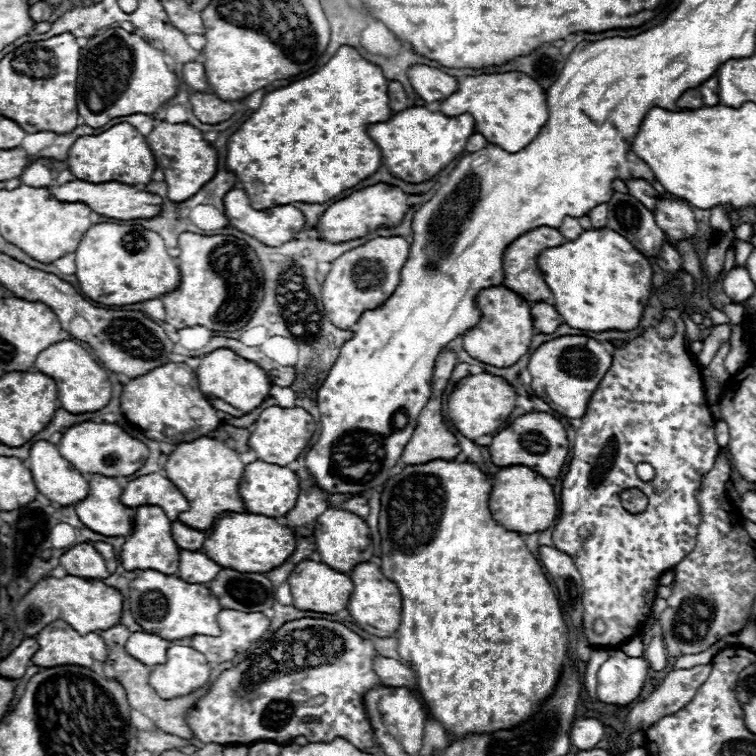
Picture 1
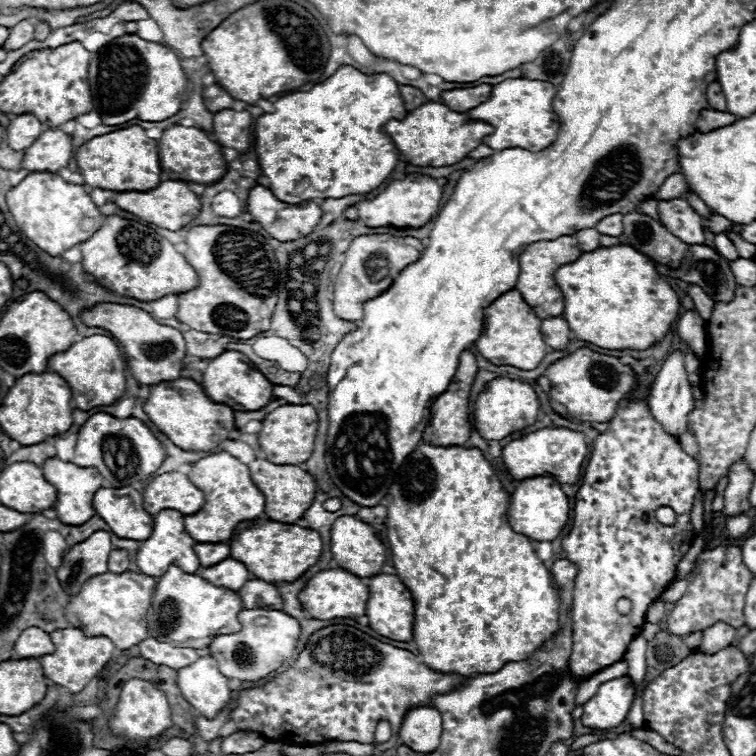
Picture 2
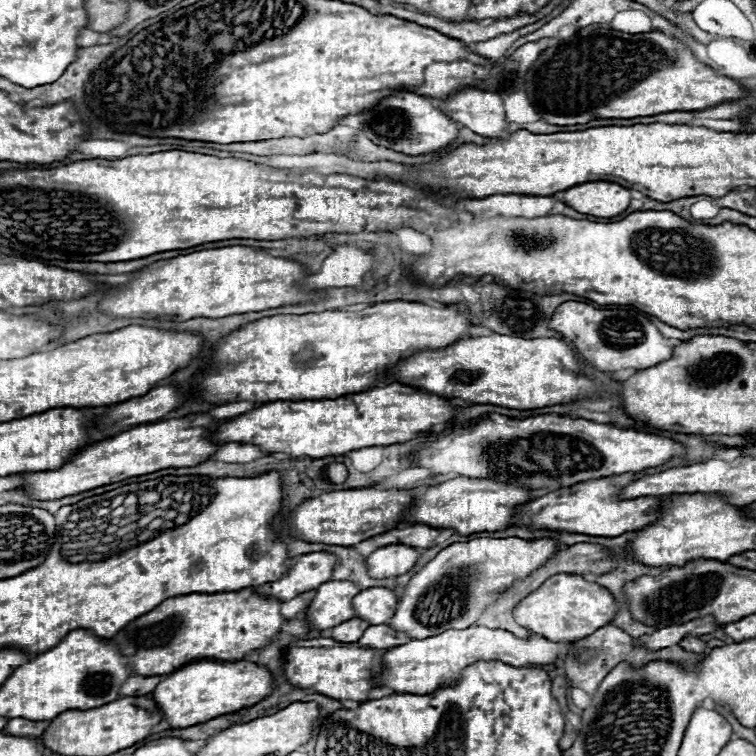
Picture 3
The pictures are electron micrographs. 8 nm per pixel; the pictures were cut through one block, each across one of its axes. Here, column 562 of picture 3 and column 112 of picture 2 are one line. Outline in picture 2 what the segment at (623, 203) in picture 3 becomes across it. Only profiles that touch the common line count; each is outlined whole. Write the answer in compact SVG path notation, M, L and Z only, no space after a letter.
M166 180L160 182L156 188L146 190L146 192L138 192L138 190L124 190L124 192L116 192L112 202L126 210L132 212L134 216L152 222L160 228L168 228L172 232L184 228L192 218L196 218L196 214L200 212L200 200L198 196L188 188L188 182L180 182L180 180Z

